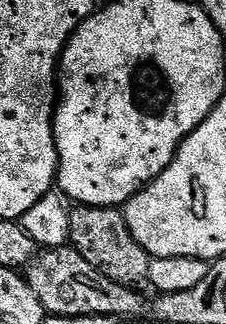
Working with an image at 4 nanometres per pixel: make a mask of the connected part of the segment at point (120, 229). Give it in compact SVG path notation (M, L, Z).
M75 204L70 210L69 244L77 253L84 255L100 275L108 275L108 279L116 279L116 283L142 287L149 282L152 258L140 243L136 243L121 208Z

